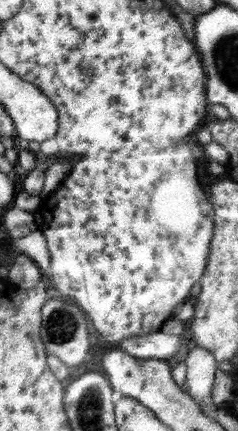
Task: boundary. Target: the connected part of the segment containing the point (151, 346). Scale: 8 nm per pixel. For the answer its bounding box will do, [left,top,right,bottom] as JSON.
[117,331,182,360]

